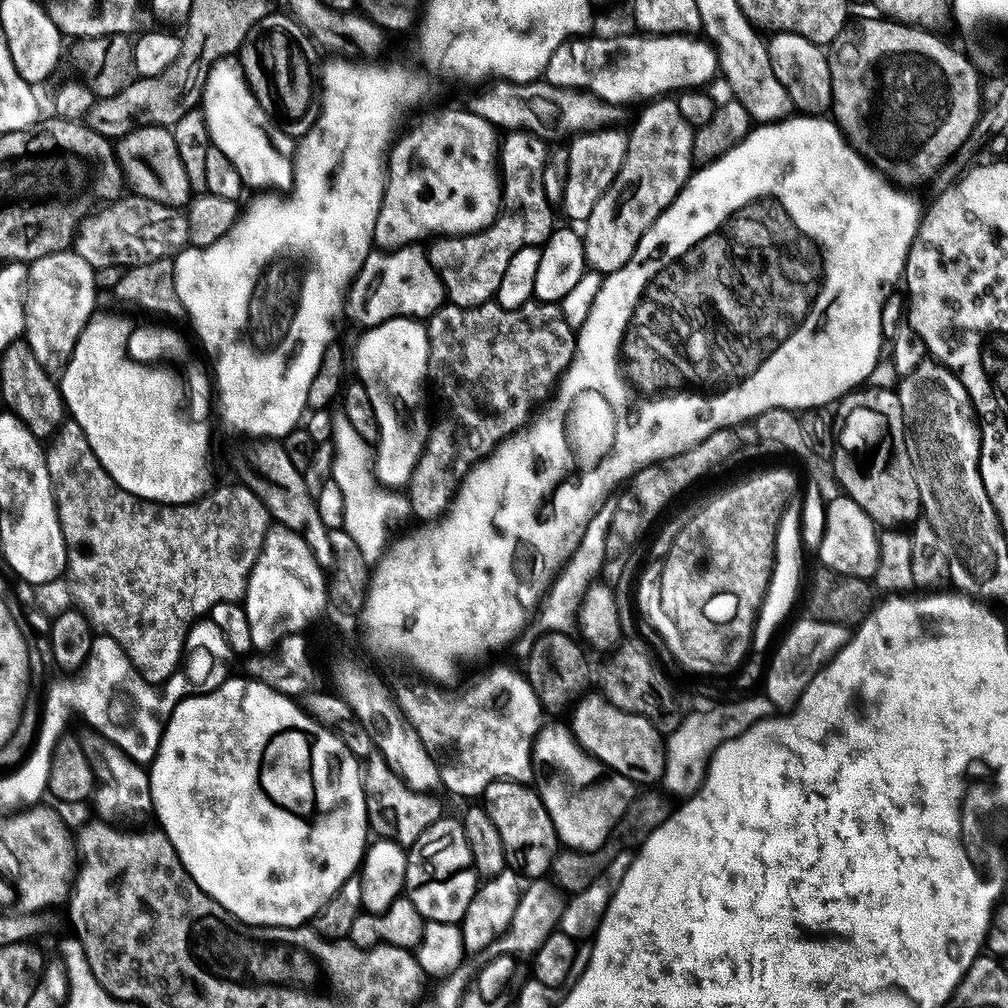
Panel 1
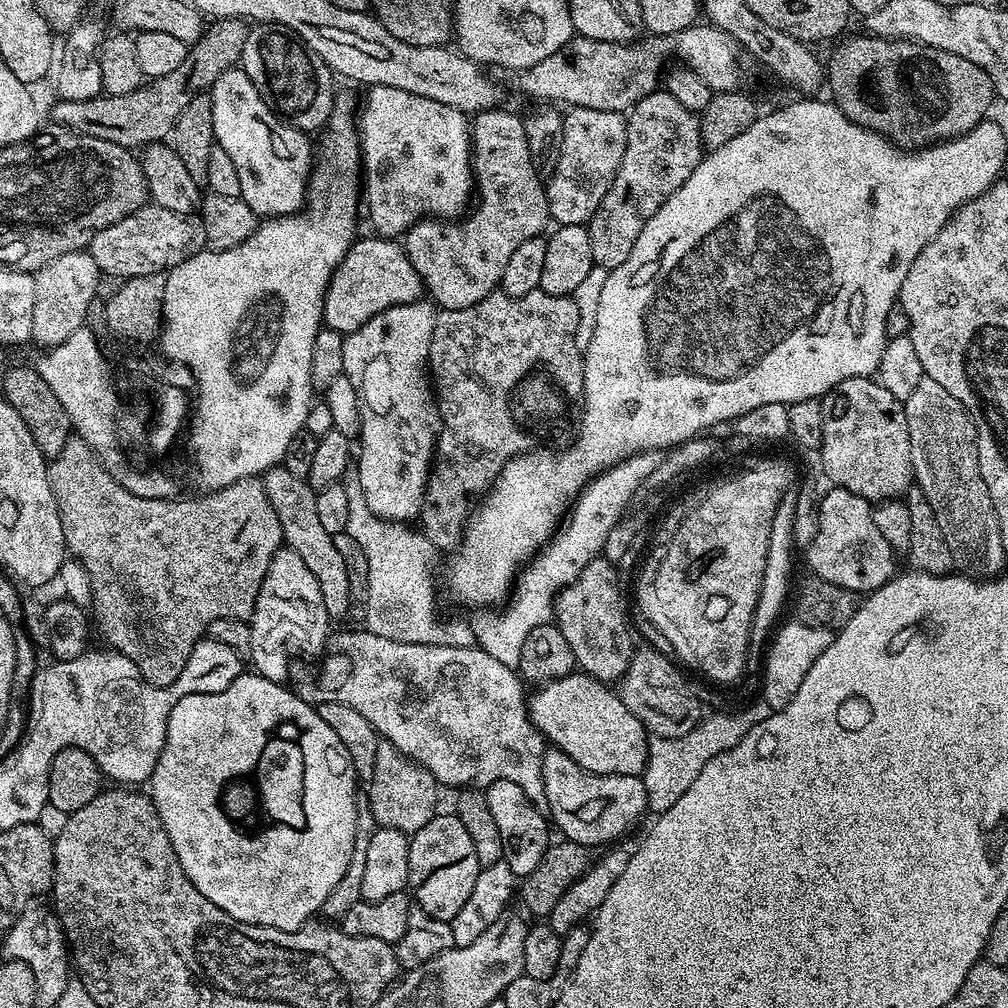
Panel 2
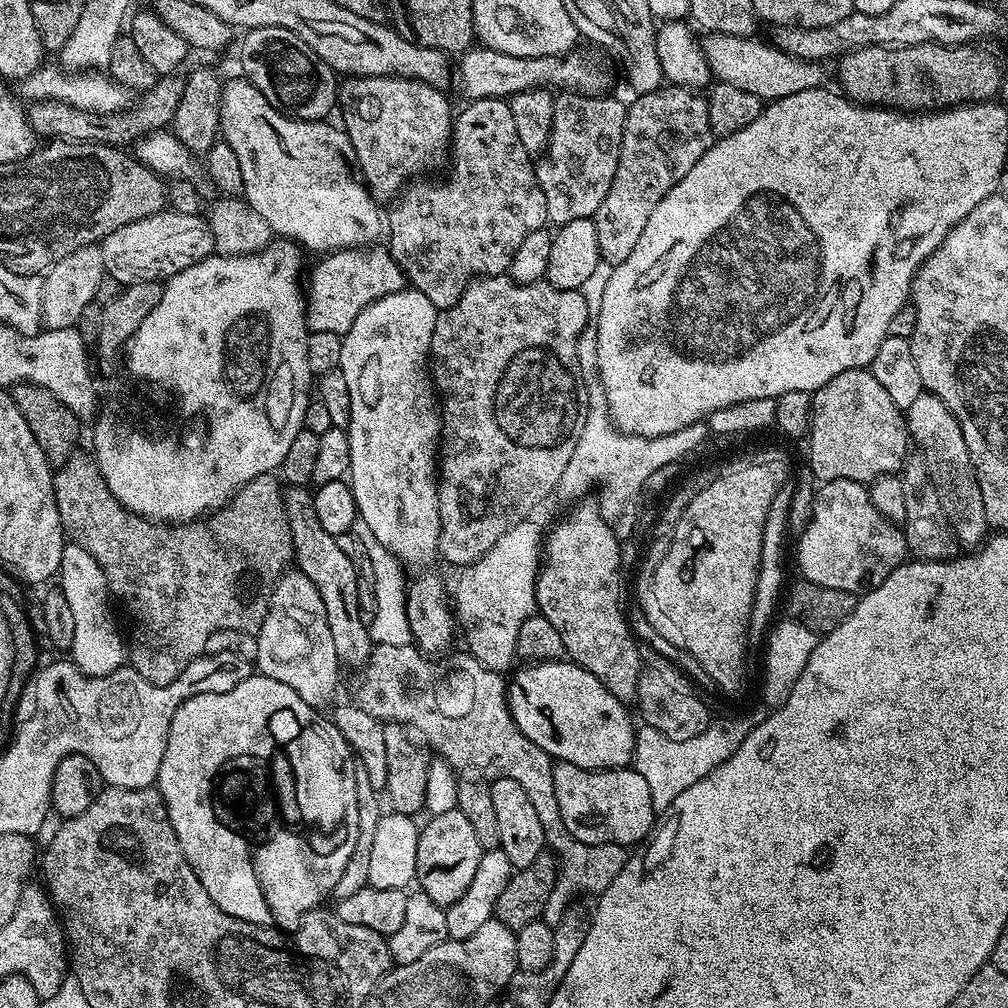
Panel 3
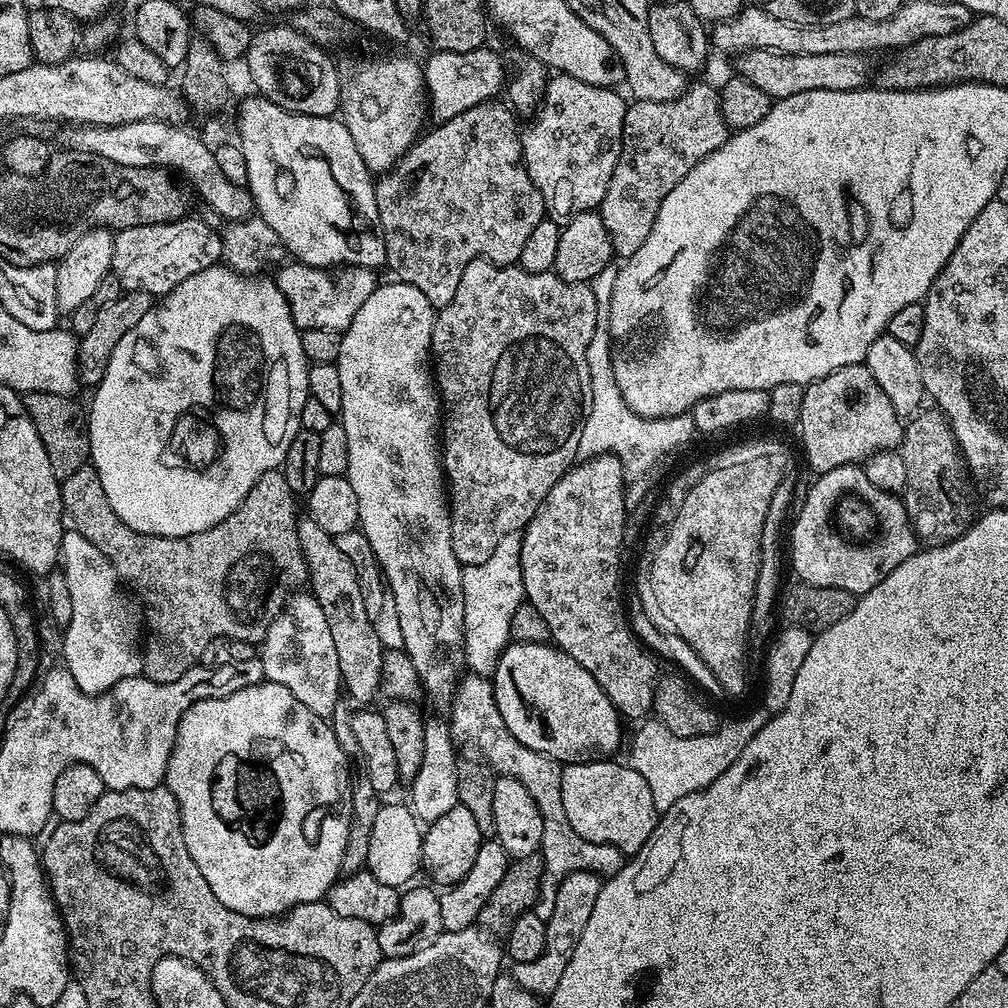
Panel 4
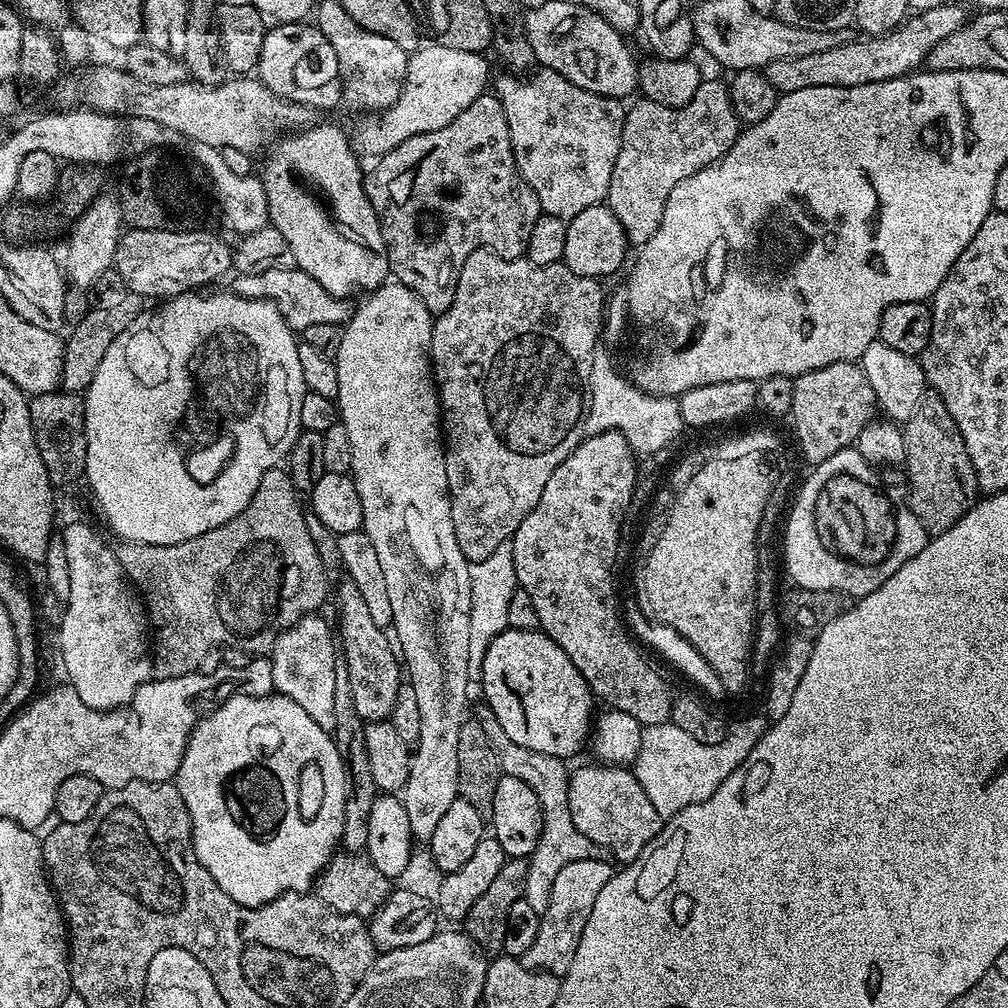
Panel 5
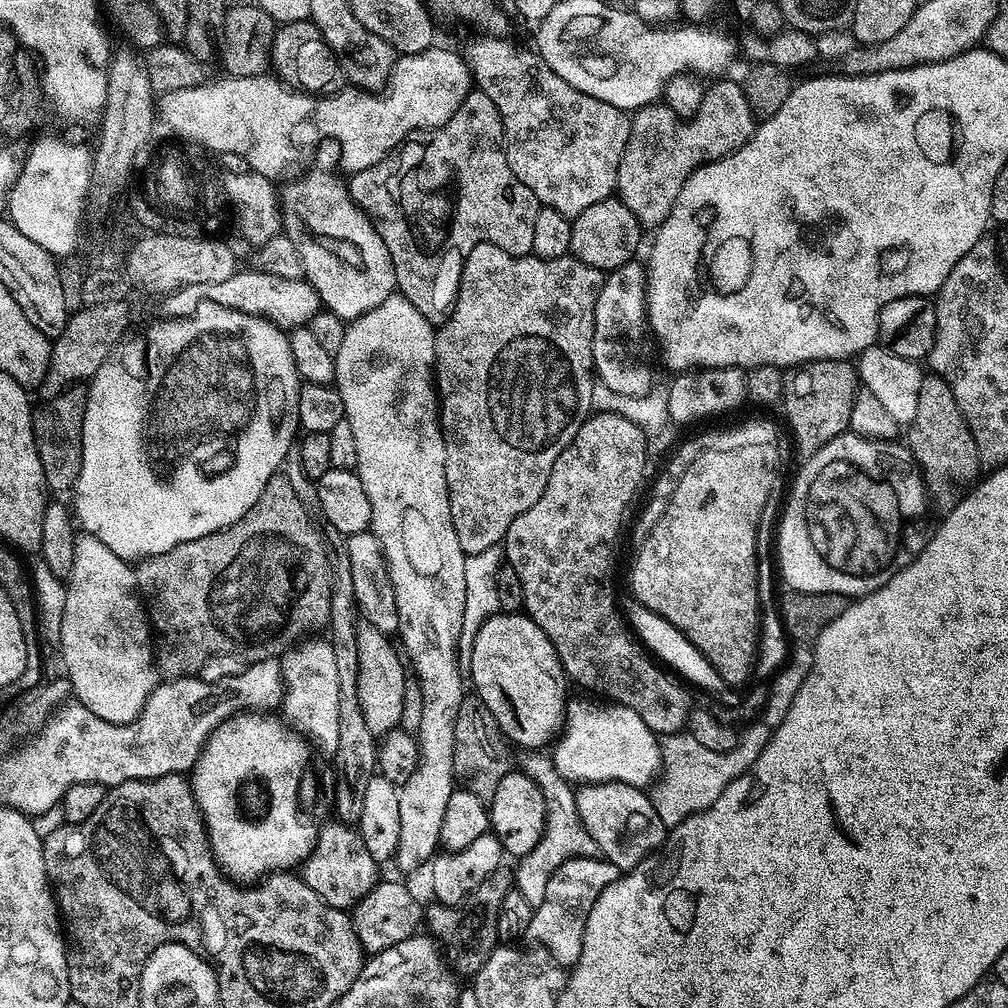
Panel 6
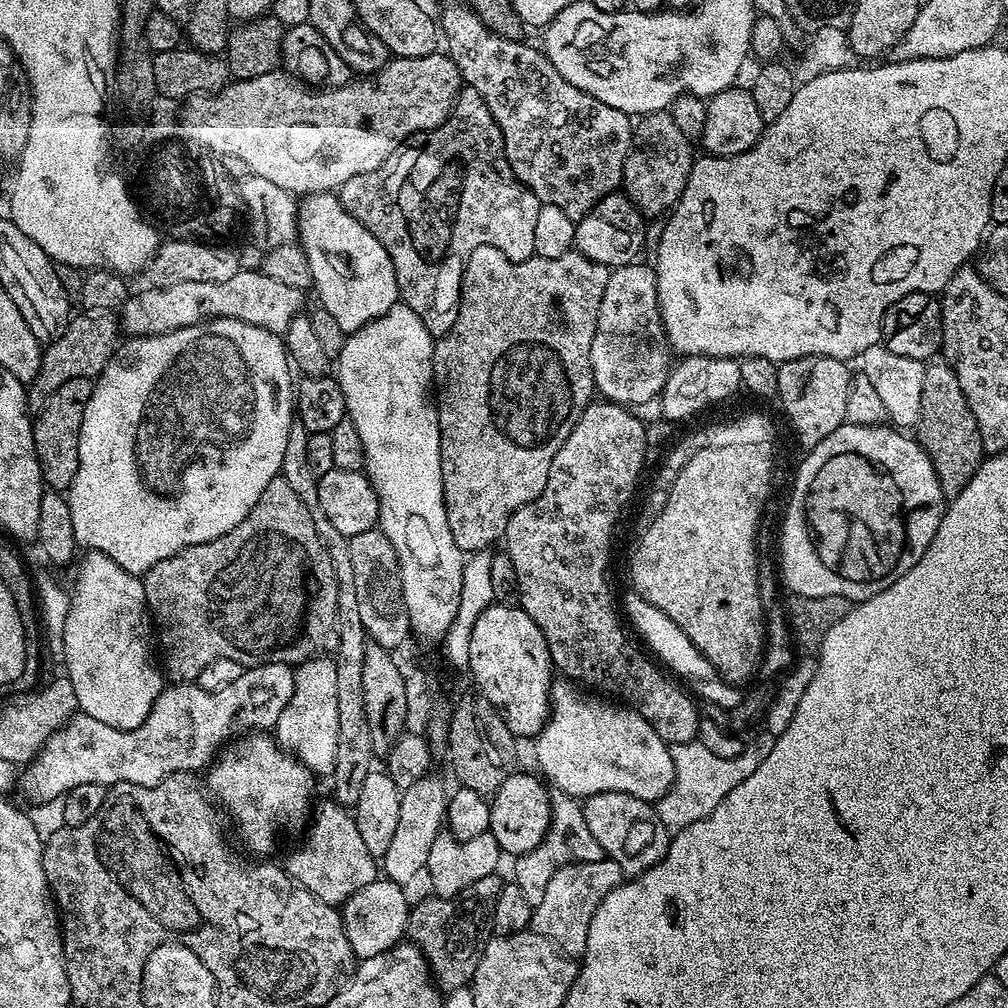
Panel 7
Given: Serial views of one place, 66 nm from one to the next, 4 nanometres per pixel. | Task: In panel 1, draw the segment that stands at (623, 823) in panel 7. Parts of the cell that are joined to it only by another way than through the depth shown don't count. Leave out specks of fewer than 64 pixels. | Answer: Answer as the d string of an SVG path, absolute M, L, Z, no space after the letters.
M545 723L543 727L541 727L539 734L536 736L534 746L532 747L532 771L534 773L534 787L536 791L540 793L542 802L546 806L546 810L554 822L556 837L560 839L561 845L568 850L575 850L578 852L593 852L595 848L600 848L602 845L604 845L607 840L613 839L618 822L626 814L626 810L638 795L637 785L633 784L631 780L628 780L622 774L618 774L617 772L609 772L603 764L599 764L589 752L584 751L584 749L580 747L580 743L574 739L571 731L569 731L565 725L563 728L563 726L560 724Z

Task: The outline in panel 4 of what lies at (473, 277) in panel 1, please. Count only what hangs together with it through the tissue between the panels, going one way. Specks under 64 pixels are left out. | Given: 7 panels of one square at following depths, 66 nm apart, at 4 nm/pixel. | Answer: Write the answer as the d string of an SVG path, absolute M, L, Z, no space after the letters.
M483 100L478 106L470 106L470 110L462 110L462 114L437 123L433 132L425 131L404 151L398 163L375 181L387 267L392 267L396 275L393 277L399 283L418 286L436 310L454 298L462 270L466 270L470 261L483 258L501 266L515 265L526 238L546 216L542 194L524 168L517 117L507 103L496 103L500 102Z

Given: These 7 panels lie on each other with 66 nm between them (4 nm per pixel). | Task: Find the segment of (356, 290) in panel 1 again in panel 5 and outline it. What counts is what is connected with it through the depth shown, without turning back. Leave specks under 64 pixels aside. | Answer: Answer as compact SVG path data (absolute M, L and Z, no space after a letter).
M301 268L290 270L266 270L262 274L237 275L236 281L230 284L231 291L238 296L245 296L251 300L272 300L274 306L282 314L282 318L292 327L292 331L302 334L306 326L318 326L322 322L327 324L345 325L352 317L354 308L347 299L332 296L310 274L306 274Z

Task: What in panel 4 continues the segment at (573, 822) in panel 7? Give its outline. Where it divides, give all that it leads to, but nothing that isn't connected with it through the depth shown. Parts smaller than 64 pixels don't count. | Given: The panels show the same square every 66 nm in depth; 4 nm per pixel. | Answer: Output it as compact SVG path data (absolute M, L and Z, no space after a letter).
M465 675L456 685L456 694L452 697L450 705L451 712L450 727L453 741L460 746L465 744L468 748L476 748L475 755L483 760L493 773L509 776L522 782L522 786L526 786L526 790L530 790L530 798L534 798L534 802L538 806L538 814L542 814L542 842L538 855L544 866L544 876L540 879L540 897L537 898L534 905L534 911L538 914L538 918L542 918L545 922L550 918L550 914L554 910L554 898L558 894L558 886L570 874L595 872L597 876L607 878L618 870L622 870L622 866L626 863L625 853L619 852L609 844L590 842L586 838L582 838L582 834L578 834L578 830L574 830L574 826L570 826L569 820L566 819L566 809L562 807L562 774L560 773L562 765L560 761L550 758L538 750L530 750L530 746L522 746L522 742L518 742L518 738L514 738L514 734L510 734L510 730L506 730L506 722L502 722L502 714L498 710L498 702L492 689L491 679L485 678L483 675Z

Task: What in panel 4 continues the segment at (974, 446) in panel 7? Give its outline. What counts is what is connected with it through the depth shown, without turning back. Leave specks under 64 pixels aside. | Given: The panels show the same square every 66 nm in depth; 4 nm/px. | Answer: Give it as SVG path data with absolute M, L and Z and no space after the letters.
M917 411L904 424L904 437L900 439L898 451L906 466L902 499L917 541L929 548L937 548L957 540L970 526L970 515L968 516L968 500L963 496L965 477L958 463L956 435L944 419L943 412L924 411Z

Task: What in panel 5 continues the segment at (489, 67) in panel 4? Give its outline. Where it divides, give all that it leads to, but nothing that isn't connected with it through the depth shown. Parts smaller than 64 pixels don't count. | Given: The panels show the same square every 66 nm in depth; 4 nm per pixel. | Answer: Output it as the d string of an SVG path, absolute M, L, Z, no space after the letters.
M435 42L425 43L417 48L408 57L406 78L398 98L379 114L365 115L368 116L365 120L357 122L356 129L350 132L352 149L361 157L379 158L394 150L402 142L406 142L406 138L414 138L414 134L426 134L430 130L442 130L442 126L450 126L450 122L454 122L454 118L458 118L458 114L462 114L462 110L466 110L466 106L474 102L474 98L485 95L487 88L484 87L487 84L489 87L490 76L488 80L488 64L484 59L481 53L470 50L450 50L450 46L442 46Z

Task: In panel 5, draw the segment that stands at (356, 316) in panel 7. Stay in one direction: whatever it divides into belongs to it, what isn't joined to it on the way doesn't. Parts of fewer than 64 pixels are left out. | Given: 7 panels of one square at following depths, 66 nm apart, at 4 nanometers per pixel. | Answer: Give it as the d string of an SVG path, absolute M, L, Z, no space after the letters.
M314 124L293 131L289 140L277 139L276 149L264 164L264 172L259 173L266 192L268 219L271 227L286 238L286 246L294 253L297 268L310 274L310 278L330 295L352 298L355 292L367 294L389 279L388 255L376 212L364 193L365 173L362 168L360 172L361 161L349 137L332 124Z

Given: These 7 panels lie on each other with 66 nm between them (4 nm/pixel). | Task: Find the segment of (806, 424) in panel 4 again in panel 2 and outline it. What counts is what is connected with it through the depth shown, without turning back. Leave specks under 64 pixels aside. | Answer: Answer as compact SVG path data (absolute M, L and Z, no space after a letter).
M855 376L838 382L819 401L821 408L821 444L818 464L824 467L829 485L845 488L869 502L895 500L913 487L910 434L906 430L906 414L902 401L890 394L879 379L872 376Z

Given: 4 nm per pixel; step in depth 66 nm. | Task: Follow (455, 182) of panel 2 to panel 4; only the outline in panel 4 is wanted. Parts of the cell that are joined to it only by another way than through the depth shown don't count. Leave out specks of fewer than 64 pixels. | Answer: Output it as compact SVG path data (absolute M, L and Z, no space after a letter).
M348 56L339 61L338 71L339 119L344 121L346 130L350 130L350 138L354 138L354 146L358 146L358 154L362 154L362 162L366 162L369 172L389 172L404 151L416 143L418 133L425 127L423 67L408 56Z

